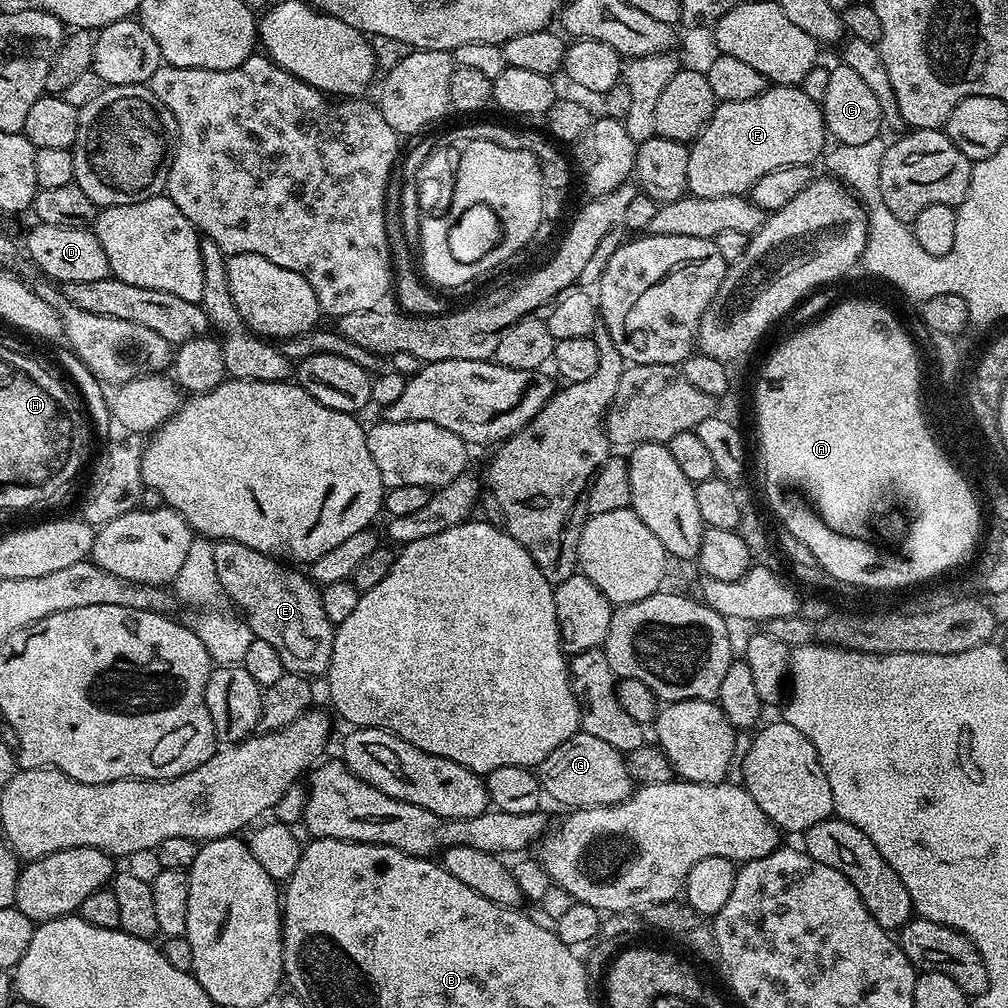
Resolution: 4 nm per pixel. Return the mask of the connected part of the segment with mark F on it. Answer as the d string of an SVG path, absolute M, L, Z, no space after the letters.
M770 86L758 98L746 98L746 102L717 103L710 122L695 140L691 141L687 191L698 198L722 198L751 193L754 182L770 170L795 164L811 165L825 151L826 129L824 109L806 96L800 86Z

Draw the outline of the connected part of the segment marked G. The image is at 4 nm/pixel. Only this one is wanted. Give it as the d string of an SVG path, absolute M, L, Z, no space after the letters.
M582 730L562 742L554 754L538 765L538 775L543 795L565 804L568 810L596 808L599 804L620 804L634 791L625 753L614 750L610 742L602 742L602 738L594 738L594 734L586 734Z

